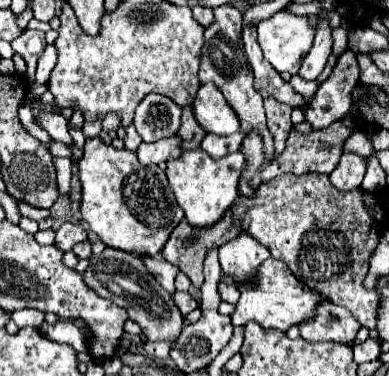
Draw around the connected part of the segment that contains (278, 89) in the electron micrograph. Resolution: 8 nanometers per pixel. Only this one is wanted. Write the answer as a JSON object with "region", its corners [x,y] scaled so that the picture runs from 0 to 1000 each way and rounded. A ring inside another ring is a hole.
{"region":[[[656,72],[625,77],[625,120],[630,120],[635,162],[656,194],[656,242],[676,263],[702,258],[748,285],[774,285],[784,274],[784,258],[769,258],[769,247],[758,247],[758,237],[748,237],[748,226],[738,215],[728,215],[717,194],[707,194],[697,168],[676,157],[676,141],[661,114]]]}

